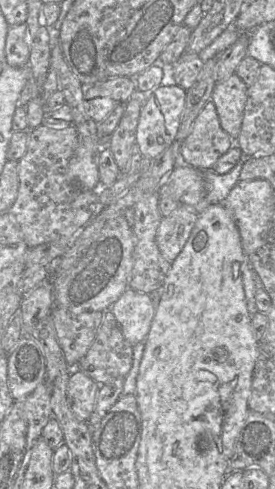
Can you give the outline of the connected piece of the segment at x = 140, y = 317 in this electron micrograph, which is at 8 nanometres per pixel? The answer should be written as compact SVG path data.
M127 289L110 310L131 346L145 341L155 312L149 294Z

